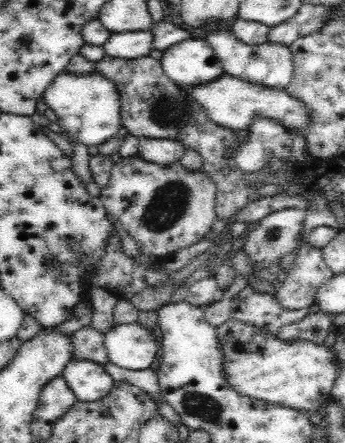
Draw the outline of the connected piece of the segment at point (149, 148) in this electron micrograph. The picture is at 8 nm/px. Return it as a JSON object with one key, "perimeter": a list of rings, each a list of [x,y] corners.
{"perimeter":[[[139,138],[138,154],[141,159],[160,166],[170,166],[179,162],[186,151],[186,147],[174,139]]]}

